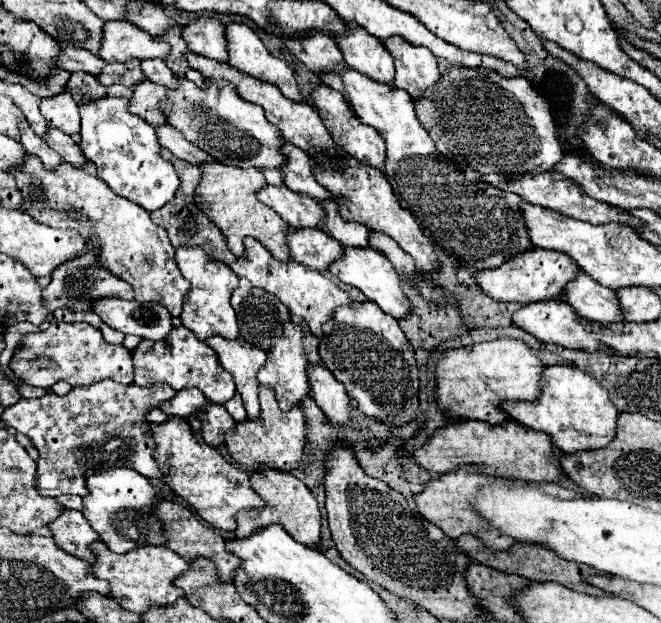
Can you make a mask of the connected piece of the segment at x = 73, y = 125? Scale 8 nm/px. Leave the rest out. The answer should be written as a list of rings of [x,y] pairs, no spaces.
[[[70,91],[42,99],[40,111],[50,127],[56,127],[68,135],[80,131],[80,113]]]

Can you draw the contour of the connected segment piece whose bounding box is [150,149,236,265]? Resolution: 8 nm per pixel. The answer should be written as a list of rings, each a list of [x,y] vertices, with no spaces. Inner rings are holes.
[[[160,149],[160,157],[164,157],[166,161],[170,161],[170,163],[174,165],[176,175],[180,177],[180,187],[178,187],[174,199],[172,199],[168,205],[164,205],[164,209],[160,209],[160,211],[156,211],[156,213],[150,213],[152,221],[154,221],[156,225],[160,225],[160,227],[166,229],[166,233],[168,233],[168,237],[170,237],[170,243],[172,243],[174,247],[180,247],[180,245],[194,247],[194,245],[198,245],[198,247],[202,247],[212,259],[218,259],[218,261],[222,261],[222,263],[226,263],[226,265],[232,265],[232,261],[236,261],[236,257],[230,253],[230,249],[228,249],[228,245],[226,245],[226,241],[224,241],[220,229],[216,229],[216,225],[212,225],[212,221],[208,221],[208,217],[204,217],[204,215],[196,209],[196,205],[194,205],[194,189],[196,189],[196,185],[200,183],[200,169],[198,169],[196,165],[190,165],[190,163],[184,163],[184,161],[176,159],[176,157],[174,157],[172,153],[168,153],[166,149]]]

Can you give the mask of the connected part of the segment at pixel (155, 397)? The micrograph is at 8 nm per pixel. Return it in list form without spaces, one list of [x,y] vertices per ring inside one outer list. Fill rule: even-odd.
[[[98,381],[88,387],[74,387],[68,395],[58,397],[56,393],[46,393],[42,399],[20,399],[16,405],[4,409],[2,421],[8,427],[14,427],[18,433],[24,433],[34,447],[38,449],[38,469],[36,469],[36,487],[40,495],[58,497],[58,495],[80,495],[84,497],[84,471],[88,471],[86,461],[126,461],[126,467],[138,471],[144,477],[154,477],[154,441],[148,429],[148,421],[144,419],[146,411],[158,407],[162,401],[174,397],[172,391],[164,383],[156,383],[152,387],[138,385],[116,385],[114,381]]]

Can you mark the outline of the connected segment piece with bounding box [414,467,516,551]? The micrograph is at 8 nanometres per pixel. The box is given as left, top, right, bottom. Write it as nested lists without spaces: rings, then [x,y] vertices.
[[[460,467],[460,469],[454,469],[450,473],[444,473],[438,479],[430,479],[426,483],[426,487],[420,493],[414,495],[416,509],[418,509],[418,513],[426,521],[430,521],[436,527],[440,527],[444,531],[444,535],[450,537],[450,539],[456,539],[456,537],[460,537],[464,533],[470,533],[470,535],[482,539],[486,547],[490,547],[494,551],[504,551],[510,545],[514,545],[516,541],[512,541],[510,537],[504,537],[498,529],[492,529],[480,515],[474,513],[472,503],[470,503],[470,497],[476,493],[476,489],[488,485],[490,479],[492,477],[480,473],[480,467],[478,469],[464,469],[464,467]]]

